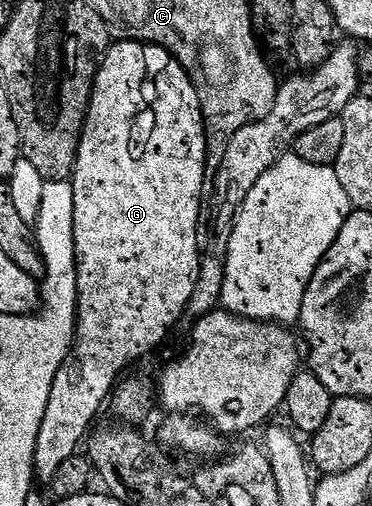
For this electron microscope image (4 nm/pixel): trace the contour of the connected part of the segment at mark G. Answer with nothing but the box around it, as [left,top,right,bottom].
[35,39,208,483]

